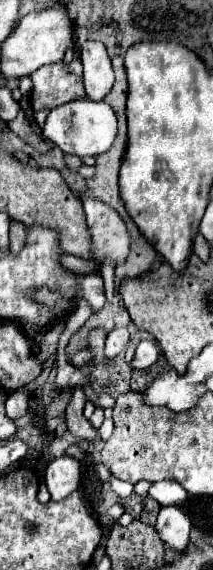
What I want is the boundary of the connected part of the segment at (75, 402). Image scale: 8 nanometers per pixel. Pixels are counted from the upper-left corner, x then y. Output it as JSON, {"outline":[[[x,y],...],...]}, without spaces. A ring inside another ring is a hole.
{"outline":[[[76,387],[72,391],[72,399],[66,407],[66,425],[68,425],[68,431],[78,437],[78,439],[86,439],[86,441],[96,441],[98,439],[98,433],[96,429],[90,425],[88,419],[84,419],[82,415],[82,409],[84,409],[84,403],[86,403],[86,395],[84,395],[84,389],[82,387]]]}

